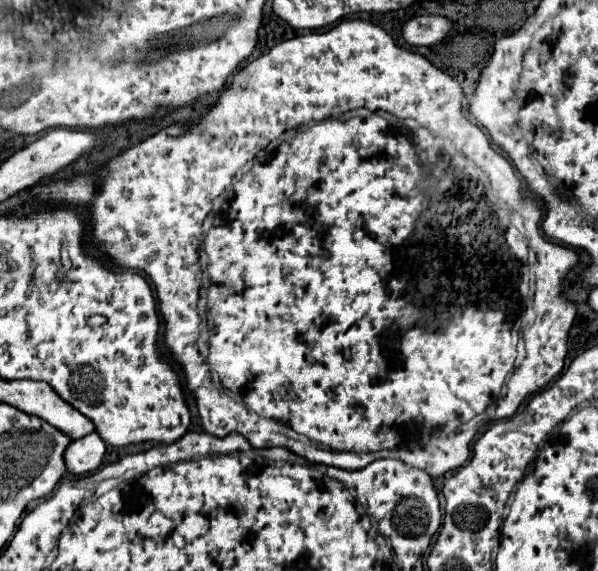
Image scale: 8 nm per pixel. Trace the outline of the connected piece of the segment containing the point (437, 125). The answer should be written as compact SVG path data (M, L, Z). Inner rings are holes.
M342 20L330 32L296 36L292 40L274 46L266 56L250 62L244 70L240 70L234 76L232 86L222 92L218 104L208 114L204 114L198 124L192 126L174 124L170 128L164 128L152 138L108 160L98 172L78 174L70 180L36 184L30 188L30 194L40 202L54 202L54 206L86 208L90 212L90 224L92 224L92 246L98 252L110 256L120 268L142 272L152 280L158 292L160 314L164 318L164 348L174 360L180 362L184 370L186 386L196 396L196 406L200 412L200 422L204 432L220 438L228 436L230 432L238 432L254 448L282 446L294 452L296 456L306 458L308 462L314 464L320 462L338 468L350 466L350 470L362 468L368 462L378 458L396 458L396 460L400 458L404 464L424 470L432 478L436 478L450 470L460 468L466 462L468 446L474 434L478 432L478 426L470 424L468 428L464 428L464 432L458 432L458 428L470 422L474 416L482 414L488 406L492 406L503 389L506 388L504 398L500 396L500 404L496 404L498 420L510 418L526 396L540 392L562 372L564 356L568 352L568 332L576 318L576 304L566 298L564 284L568 274L580 262L578 254L572 248L552 244L540 232L542 203L540 202L539 206L534 196L524 192L520 178L516 176L510 160L506 160L490 146L489 137L484 134L480 126L472 124L464 116L462 106L464 106L464 92L458 80L454 80L452 76L436 68L426 56L406 50L384 28L372 22ZM356 108L368 108L372 114L364 118L354 116L350 120L338 118L342 112L356 110ZM374 110L388 110L400 116L400 118L394 116L394 120L412 119L416 128L415 125L414 130L410 130L404 124L396 124L396 126L388 124L386 122L388 116L384 116L384 120L376 120ZM248 162L252 162L248 172L244 172L240 180L232 184L228 204L224 206L224 222L222 225L210 228L204 238L202 222L212 208L212 200L224 192L224 188L232 182L234 174ZM202 240L204 240L204 252L208 254L206 270L212 282L208 288L208 312L206 312L208 356L202 356L196 344L200 338L200 328L198 328L200 316L196 310L196 300L199 299L202 277L198 255ZM490 302L525 302L526 309L522 312L522 304L494 304L498 308L490 308Z

